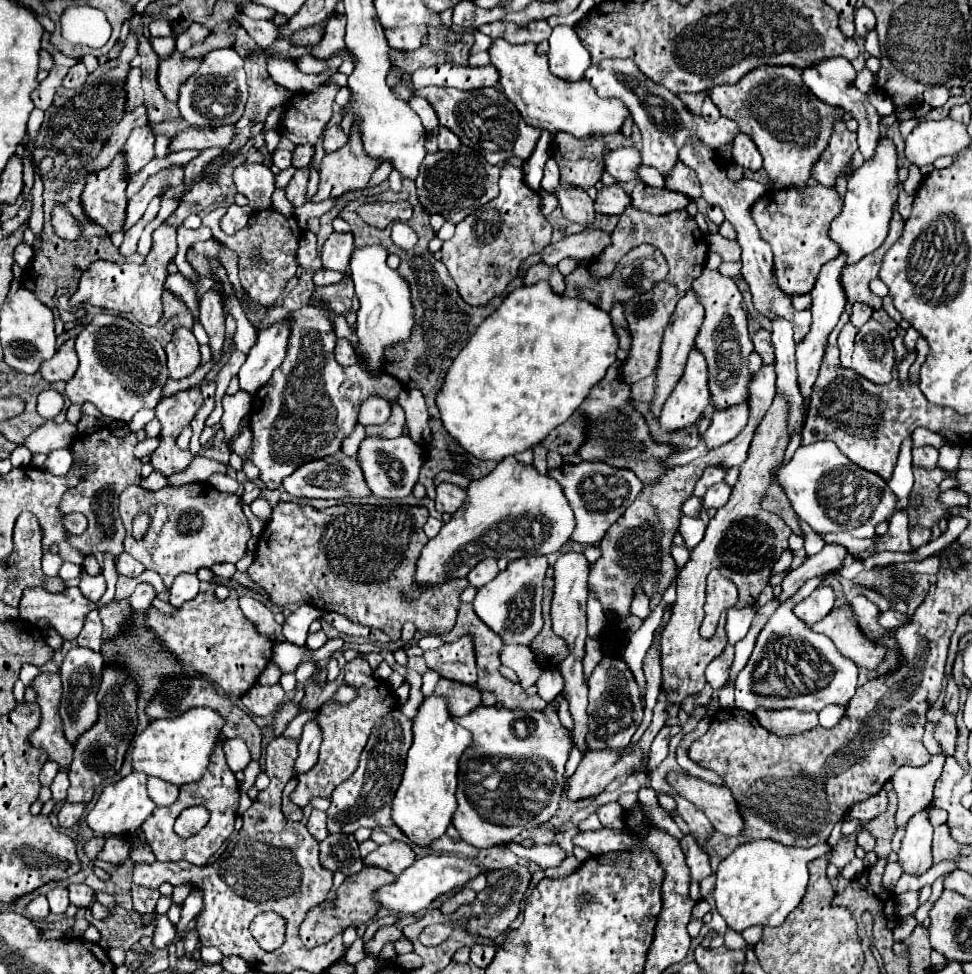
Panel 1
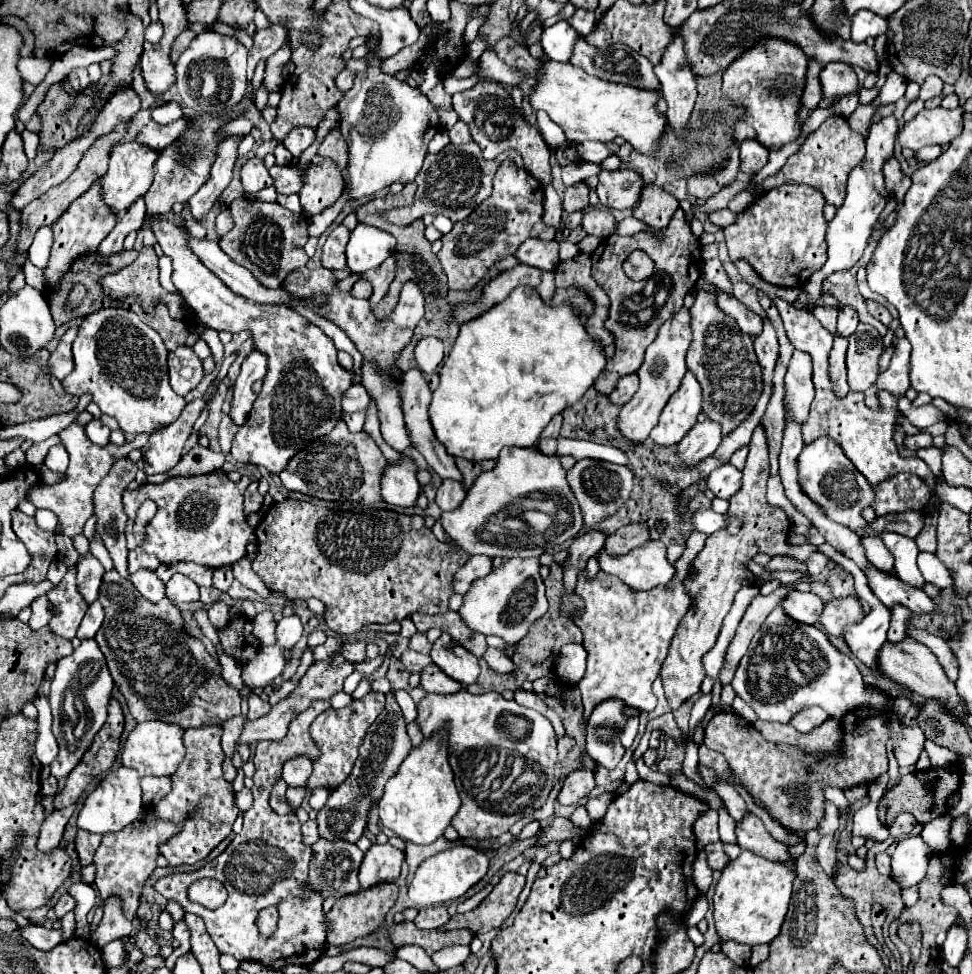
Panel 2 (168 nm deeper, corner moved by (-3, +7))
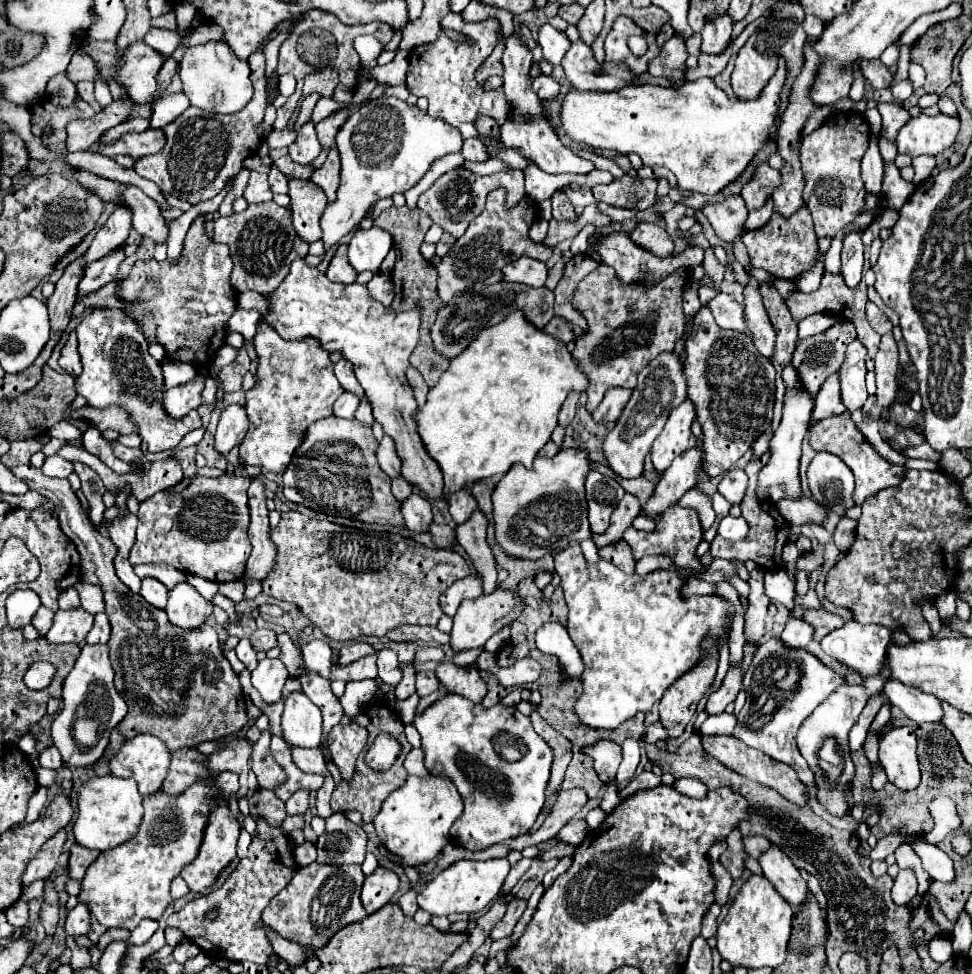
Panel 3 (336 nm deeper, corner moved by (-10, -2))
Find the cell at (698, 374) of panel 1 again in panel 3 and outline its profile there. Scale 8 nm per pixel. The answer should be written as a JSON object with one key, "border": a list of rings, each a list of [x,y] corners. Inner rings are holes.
{"border":[[[689,398],[671,410],[665,428],[659,434],[659,438],[655,440],[653,450],[651,450],[653,466],[659,472],[667,470],[675,456],[679,456],[681,452],[685,452],[687,448],[693,448],[697,444],[697,438],[691,432],[691,424],[695,422],[695,418],[697,418],[695,404]]]}

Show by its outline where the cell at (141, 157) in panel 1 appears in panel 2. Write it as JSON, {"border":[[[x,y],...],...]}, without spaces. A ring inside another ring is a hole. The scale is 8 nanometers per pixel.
{"border":[[[130,141],[130,143],[122,143],[122,145],[116,145],[110,153],[110,163],[108,163],[108,171],[106,175],[102,177],[102,199],[104,199],[104,205],[110,207],[116,215],[120,211],[126,211],[138,197],[142,197],[150,183],[152,183],[152,165],[156,161],[156,151],[152,151],[150,147],[146,145],[140,145],[136,141]]]}

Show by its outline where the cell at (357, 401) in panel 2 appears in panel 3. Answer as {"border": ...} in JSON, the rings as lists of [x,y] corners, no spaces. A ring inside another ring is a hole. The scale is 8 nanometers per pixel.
{"border":[[[345,392],[345,394],[339,396],[339,400],[335,402],[333,412],[335,412],[335,416],[339,416],[339,418],[351,420],[351,418],[355,418],[355,412],[357,412],[357,408],[359,408],[359,402],[361,402],[359,396],[355,396],[355,394],[351,394],[351,392]]]}

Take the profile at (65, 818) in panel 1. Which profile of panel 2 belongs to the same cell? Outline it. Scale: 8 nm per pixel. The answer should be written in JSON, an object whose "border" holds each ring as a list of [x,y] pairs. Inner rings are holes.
{"border":[[[66,807],[66,809],[60,809],[56,813],[50,813],[44,819],[44,823],[40,827],[38,843],[36,843],[40,853],[48,853],[48,851],[52,851],[52,849],[56,849],[60,845],[64,827],[66,827],[68,819],[72,817],[72,813],[74,813],[74,807]]]}

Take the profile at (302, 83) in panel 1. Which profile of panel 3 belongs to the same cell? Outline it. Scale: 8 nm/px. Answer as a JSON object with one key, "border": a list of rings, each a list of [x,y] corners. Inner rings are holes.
{"border":[[[361,35],[355,39],[354,48],[360,57],[361,64],[372,69],[377,65],[377,57],[383,51],[384,46],[374,36]]]}

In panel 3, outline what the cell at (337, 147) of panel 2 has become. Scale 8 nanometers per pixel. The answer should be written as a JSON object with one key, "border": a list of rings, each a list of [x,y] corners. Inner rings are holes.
{"border":[[[331,148],[329,150],[329,156],[327,160],[323,162],[321,168],[317,168],[311,176],[311,180],[315,184],[319,184],[325,192],[327,192],[327,198],[329,202],[335,200],[337,196],[337,188],[339,188],[339,174],[341,174],[341,160],[339,160],[339,150],[337,148]]]}

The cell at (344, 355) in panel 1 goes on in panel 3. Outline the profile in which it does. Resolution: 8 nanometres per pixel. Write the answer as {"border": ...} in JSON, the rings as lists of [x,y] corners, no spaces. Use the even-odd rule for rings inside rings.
{"border":[[[339,360],[339,362],[335,364],[335,376],[337,376],[337,380],[341,382],[341,386],[343,386],[347,392],[357,394],[357,396],[361,396],[361,398],[365,396],[361,384],[359,384],[355,372],[353,372],[353,364],[351,364],[349,360]]]}

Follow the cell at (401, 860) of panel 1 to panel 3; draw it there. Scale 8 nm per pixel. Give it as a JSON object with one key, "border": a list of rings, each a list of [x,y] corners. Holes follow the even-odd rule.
{"border":[[[379,866],[373,874],[369,874],[365,878],[363,892],[361,892],[361,902],[363,902],[365,910],[369,914],[373,914],[381,906],[385,906],[397,890],[399,890],[399,876],[393,870],[385,868],[385,866]]]}

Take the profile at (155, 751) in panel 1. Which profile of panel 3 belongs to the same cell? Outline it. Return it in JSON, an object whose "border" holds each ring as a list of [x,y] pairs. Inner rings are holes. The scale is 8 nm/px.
{"border":[[[139,734],[117,752],[109,762],[109,770],[119,778],[133,778],[139,784],[143,796],[159,792],[167,772],[171,754],[167,744],[163,744],[153,734]]]}

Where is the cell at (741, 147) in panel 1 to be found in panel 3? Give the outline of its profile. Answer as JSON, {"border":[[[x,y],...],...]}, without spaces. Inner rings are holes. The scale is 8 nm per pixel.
{"border":[[[767,162],[757,166],[753,178],[743,186],[743,200],[747,202],[747,208],[761,208],[761,204],[767,200],[767,196],[771,196],[773,188],[779,186],[779,170],[771,168]]]}

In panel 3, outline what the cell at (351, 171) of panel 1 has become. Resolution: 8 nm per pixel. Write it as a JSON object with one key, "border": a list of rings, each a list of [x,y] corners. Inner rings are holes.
{"border":[[[293,178],[289,182],[289,198],[291,198],[291,212],[293,212],[293,226],[295,232],[307,240],[315,242],[321,240],[321,214],[327,206],[327,194],[311,180]]]}

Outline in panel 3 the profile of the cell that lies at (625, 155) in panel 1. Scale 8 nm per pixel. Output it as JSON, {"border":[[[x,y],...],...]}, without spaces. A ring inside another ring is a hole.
{"border":[[[511,36],[505,44],[505,54],[503,54],[503,90],[507,96],[507,102],[511,106],[511,116],[505,120],[505,124],[501,126],[503,132],[503,144],[509,148],[519,148],[525,152],[527,158],[531,158],[543,172],[547,174],[587,174],[591,170],[595,170],[595,164],[587,158],[577,156],[573,150],[569,150],[567,146],[563,146],[559,142],[559,138],[555,136],[555,132],[551,130],[549,122],[543,118],[543,106],[539,96],[535,96],[535,92],[531,90],[531,76],[529,76],[529,68],[531,68],[531,52],[529,48],[525,48],[517,36]]]}

